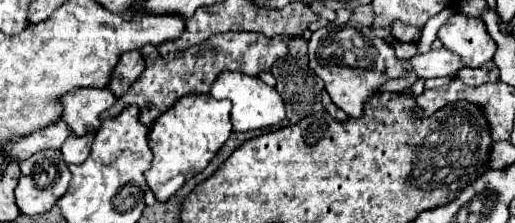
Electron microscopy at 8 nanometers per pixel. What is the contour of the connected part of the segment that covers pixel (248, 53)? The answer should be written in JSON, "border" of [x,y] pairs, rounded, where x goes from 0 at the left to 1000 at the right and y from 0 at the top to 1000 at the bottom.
{"border":[[[433,148],[433,157],[414,157],[398,193],[367,211],[363,229],[328,247],[324,265],[317,265],[305,238],[301,202],[282,202],[270,220],[282,265],[282,318],[262,372],[254,372],[250,408],[223,453],[223,480],[212,480],[208,498],[200,498],[200,534],[227,525],[247,471],[266,471],[274,507],[270,516],[274,552],[289,570],[313,507],[320,507],[340,462],[344,435],[355,435],[367,417],[383,417],[383,426],[406,417],[410,372],[433,318],[468,318],[491,345],[499,345],[511,318],[522,318],[526,291],[557,238],[557,193],[561,193],[561,166],[550,166],[550,157],[518,175],[515,157],[503,157],[503,148]]]}

